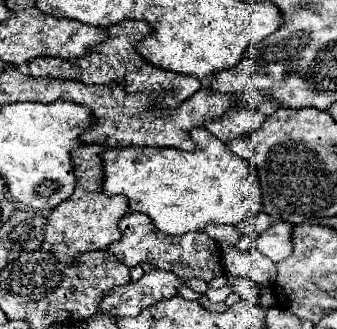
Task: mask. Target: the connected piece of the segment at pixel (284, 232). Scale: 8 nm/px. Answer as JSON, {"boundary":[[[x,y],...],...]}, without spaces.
{"boundary":[[[277,222],[267,232],[259,234],[255,238],[253,248],[259,250],[261,254],[269,256],[273,262],[279,262],[279,260],[291,256],[291,248],[293,248],[291,232],[293,232],[293,224]]]}

